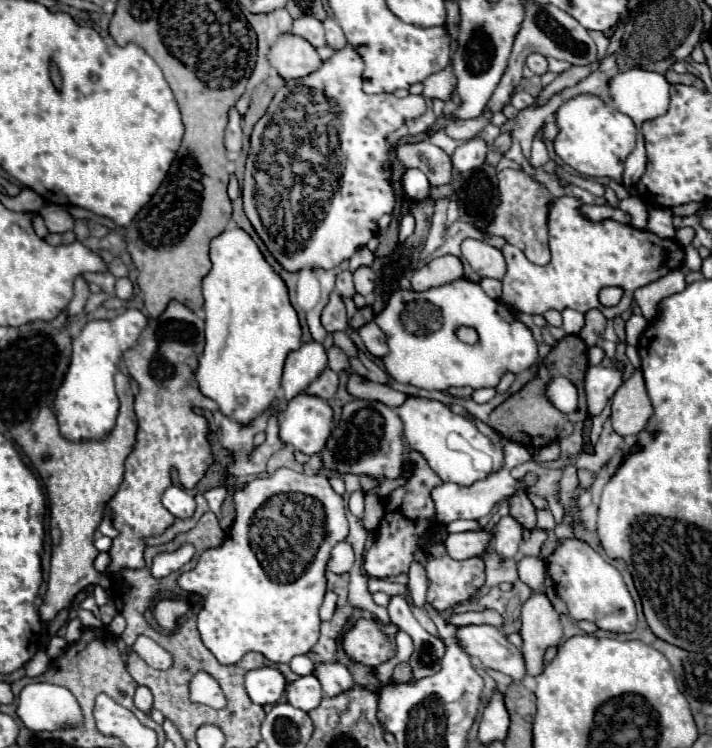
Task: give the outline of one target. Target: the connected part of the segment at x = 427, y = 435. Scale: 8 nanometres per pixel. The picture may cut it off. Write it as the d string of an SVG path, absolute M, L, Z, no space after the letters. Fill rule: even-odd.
M408 397L406 403L402 407L396 409L398 417L402 419L404 423L404 437L406 441L410 443L410 447L418 453L422 453L428 461L428 465L436 471L436 475L442 479L442 481L450 481L450 483L456 483L456 485L462 485L462 487L468 487L472 485L474 481L480 481L480 479L486 479L488 473L486 471L480 471L480 469L466 469L466 453L454 453L454 451L448 451L446 447L446 439L448 439L448 433L456 431L460 433L464 439L468 439L468 443L476 449L480 449L482 453L486 453L490 459L492 459L492 471L500 471L502 465L504 465L504 445L510 443L506 437L500 435L500 439L494 443L492 439L488 439L486 435L480 437L480 433L476 431L474 423L468 421L466 417L462 415L454 415L444 403L440 401L432 401L432 399L424 399L424 397Z

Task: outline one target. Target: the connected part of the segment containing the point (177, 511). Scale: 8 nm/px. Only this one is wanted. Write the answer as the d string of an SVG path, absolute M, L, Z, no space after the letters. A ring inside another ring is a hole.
M172 485L172 487L168 487L168 489L164 491L164 495L162 495L162 505L164 505L174 517L192 517L194 507L196 507L194 495L188 493L188 491L182 489L182 487L176 487L176 485Z

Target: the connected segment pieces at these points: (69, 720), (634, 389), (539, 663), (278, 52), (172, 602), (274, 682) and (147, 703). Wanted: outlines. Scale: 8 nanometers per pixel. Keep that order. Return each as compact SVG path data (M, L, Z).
M32 683L20 691L18 697L18 717L28 723L32 731L50 731L58 727L74 727L82 723L82 709L78 709L76 697L60 685L52 683Z
M636 369L612 397L612 427L620 437L638 435L652 415L652 405L646 393L646 383Z
M532 593L522 605L522 653L528 675L538 675L544 669L544 651L550 645L560 645L562 623L546 593Z
M292 33L280 35L276 45L270 49L268 59L284 81L306 77L322 67L322 59L316 49L308 41L302 41L302 37L294 37Z
M162 599L158 601L158 605L154 607L154 617L158 621L158 625L166 631L174 629L174 625L178 623L178 617L182 617L189 610L189 605L181 599Z
M262 667L246 675L246 691L256 705L274 705L284 695L286 679L278 669Z
M138 685L138 687L136 687L134 705L136 705L140 711L150 713L150 709L152 709L152 693L150 693L148 687L144 687L144 685Z

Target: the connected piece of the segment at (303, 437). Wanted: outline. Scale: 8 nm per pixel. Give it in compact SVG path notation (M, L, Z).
M300 393L288 401L286 411L280 417L280 439L284 445L314 455L322 451L326 437L330 437L332 409L320 397L306 397Z

